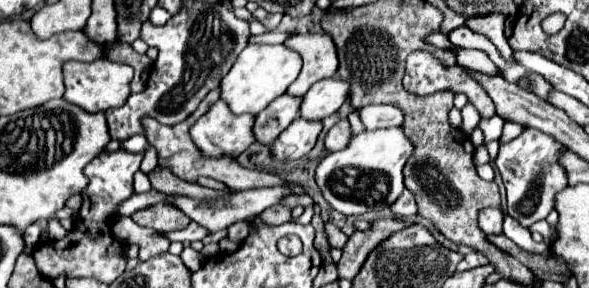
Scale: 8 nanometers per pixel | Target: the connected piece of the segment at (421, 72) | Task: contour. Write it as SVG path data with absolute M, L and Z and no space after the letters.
M414 51L408 55L406 73L404 73L404 89L408 89L410 93L416 93L416 95L428 95L428 93L444 91L444 89L452 89L454 93L466 93L468 101L472 101L476 105L476 109L480 111L482 117L494 115L494 103L492 103L490 95L482 89L482 85L478 85L478 81L472 75L468 75L464 71L462 65L454 65L454 67L446 69L446 65L442 65L442 61L436 59L428 51Z

